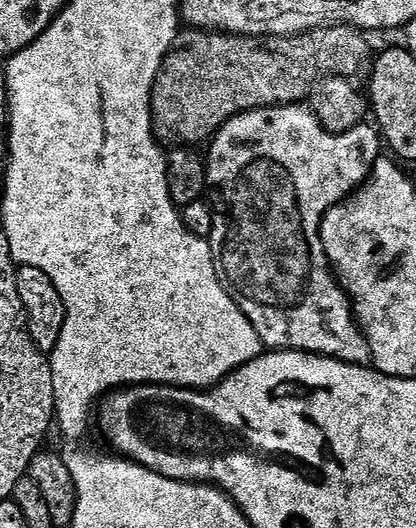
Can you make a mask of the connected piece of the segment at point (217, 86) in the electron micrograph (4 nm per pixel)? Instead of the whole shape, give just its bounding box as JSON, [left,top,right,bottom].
[152,24,374,149]

